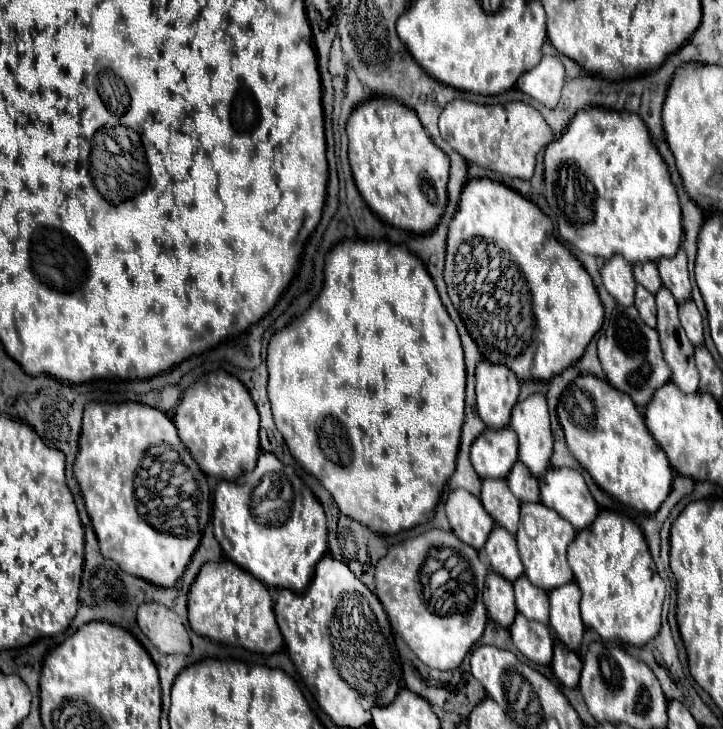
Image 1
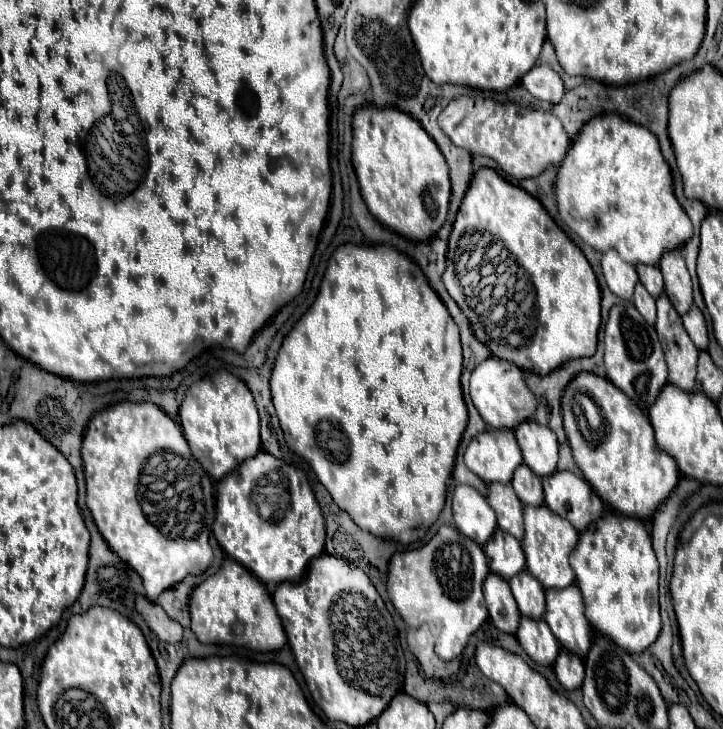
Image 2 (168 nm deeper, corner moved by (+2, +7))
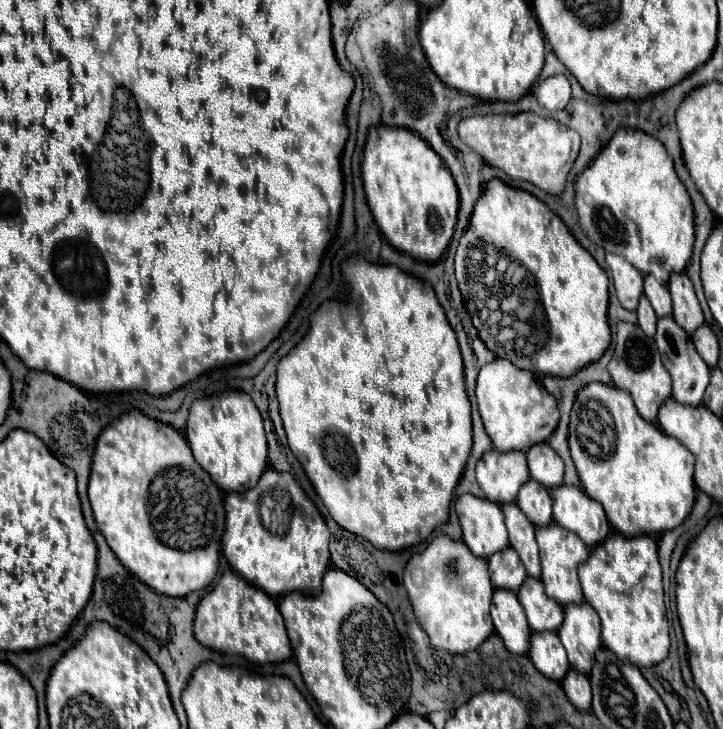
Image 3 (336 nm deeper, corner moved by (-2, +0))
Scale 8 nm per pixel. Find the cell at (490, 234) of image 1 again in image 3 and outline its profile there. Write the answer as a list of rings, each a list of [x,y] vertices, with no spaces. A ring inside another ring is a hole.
[[[491,180],[487,182],[481,198],[475,204],[473,216],[469,220],[467,232],[463,234],[459,248],[457,248],[457,256],[455,256],[455,274],[457,274],[457,282],[459,282],[459,290],[465,298],[465,306],[467,312],[479,332],[479,338],[485,342],[485,346],[497,356],[497,358],[505,358],[509,362],[513,362],[517,368],[523,370],[531,370],[535,374],[547,374],[547,376],[573,376],[573,372],[581,370],[583,366],[591,364],[593,360],[599,360],[605,350],[609,348],[611,342],[611,330],[609,330],[609,322],[607,322],[607,306],[609,306],[609,292],[607,292],[607,272],[595,262],[595,258],[575,240],[575,236],[569,232],[569,228],[563,224],[563,220],[551,212],[541,200],[537,200],[533,194],[523,192],[523,190],[515,190],[511,186],[507,186],[501,180]]]

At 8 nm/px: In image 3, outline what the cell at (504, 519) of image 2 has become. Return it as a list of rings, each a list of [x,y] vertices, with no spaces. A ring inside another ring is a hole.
[[[515,502],[503,504],[503,514],[511,548],[517,550],[521,562],[527,568],[527,574],[539,578],[541,562],[539,562],[539,548],[535,542],[535,526],[527,520],[527,516],[521,512],[521,508]]]

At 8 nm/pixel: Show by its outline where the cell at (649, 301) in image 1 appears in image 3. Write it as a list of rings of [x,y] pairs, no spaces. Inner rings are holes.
[[[641,296],[639,306],[637,306],[637,316],[639,316],[639,320],[637,320],[639,328],[641,328],[647,336],[655,336],[657,316],[655,316],[655,312],[653,312],[653,308],[651,308],[651,304],[649,304],[649,300],[647,300],[647,296]]]

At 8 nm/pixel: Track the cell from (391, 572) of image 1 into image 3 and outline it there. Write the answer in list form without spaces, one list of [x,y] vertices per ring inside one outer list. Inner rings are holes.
[[[439,536],[425,548],[425,552],[411,556],[405,568],[405,588],[415,616],[429,634],[433,646],[451,654],[465,654],[493,634],[489,616],[493,584],[489,580],[487,560],[473,556],[461,540]]]

